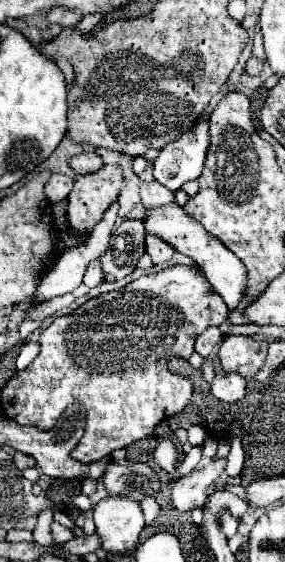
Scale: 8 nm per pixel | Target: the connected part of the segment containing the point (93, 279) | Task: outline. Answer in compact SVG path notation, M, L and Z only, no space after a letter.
M94 260L94 262L90 262L90 266L88 266L86 274L84 274L84 284L86 284L88 288L94 288L94 286L98 286L98 284L102 284L102 282L104 282L104 276L102 276L100 262Z

